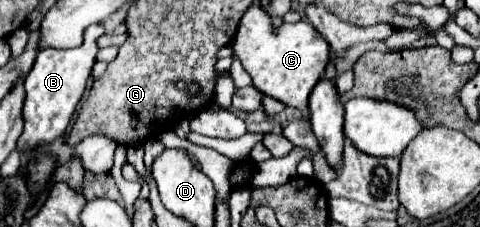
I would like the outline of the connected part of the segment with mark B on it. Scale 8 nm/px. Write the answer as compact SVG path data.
M94 23L88 27L84 43L80 47L64 49L64 51L48 49L38 53L24 83L26 101L24 101L24 131L18 137L20 151L32 151L36 147L50 145L56 137L60 137L66 131L76 111L76 105L86 89L88 77L92 73L92 65L96 61L96 53L98 53L96 39L102 35L104 35L104 25Z

